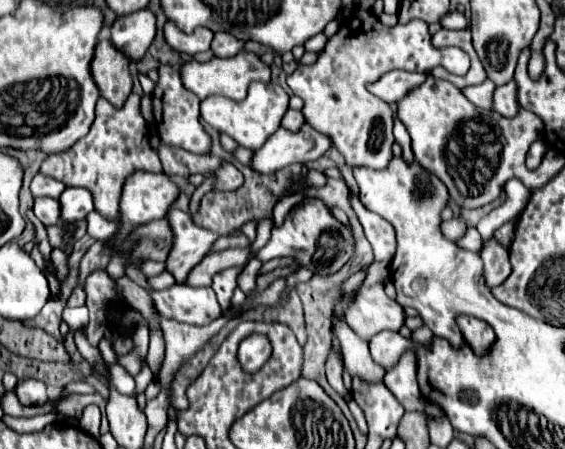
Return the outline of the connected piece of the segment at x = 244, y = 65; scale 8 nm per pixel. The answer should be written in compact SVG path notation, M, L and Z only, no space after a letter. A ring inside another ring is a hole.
M245 49L241 53L237 53L237 57L229 57L229 59L213 57L211 61L205 61L205 63L189 61L181 69L181 79L183 79L185 87L189 91L193 91L199 99L205 99L209 95L225 95L229 99L241 101L247 97L247 89L253 81L269 83L269 77L271 77L271 67L265 65L259 55L245 51Z

